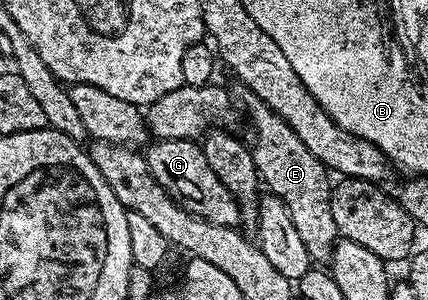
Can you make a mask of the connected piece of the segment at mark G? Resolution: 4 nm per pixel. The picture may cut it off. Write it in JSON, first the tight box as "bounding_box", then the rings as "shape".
{"bounding_box":[145,139,240,228],"shape":[[[160,139],[152,143],[152,147],[145,152],[146,165],[150,176],[166,190],[173,199],[181,203],[185,211],[195,215],[197,219],[211,223],[212,225],[222,225],[224,227],[237,228],[240,223],[240,208],[238,202],[232,197],[232,193],[212,173],[212,168],[208,166],[208,161],[204,157],[201,146],[193,139]]]}

